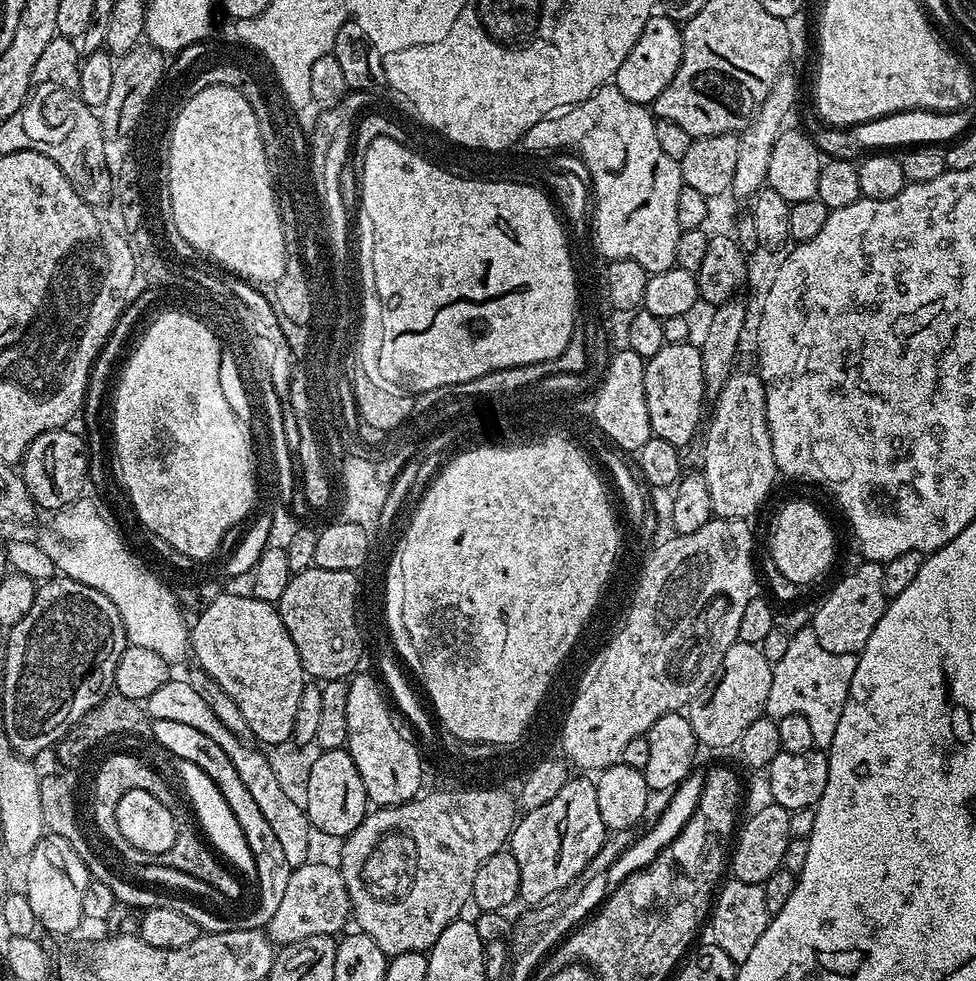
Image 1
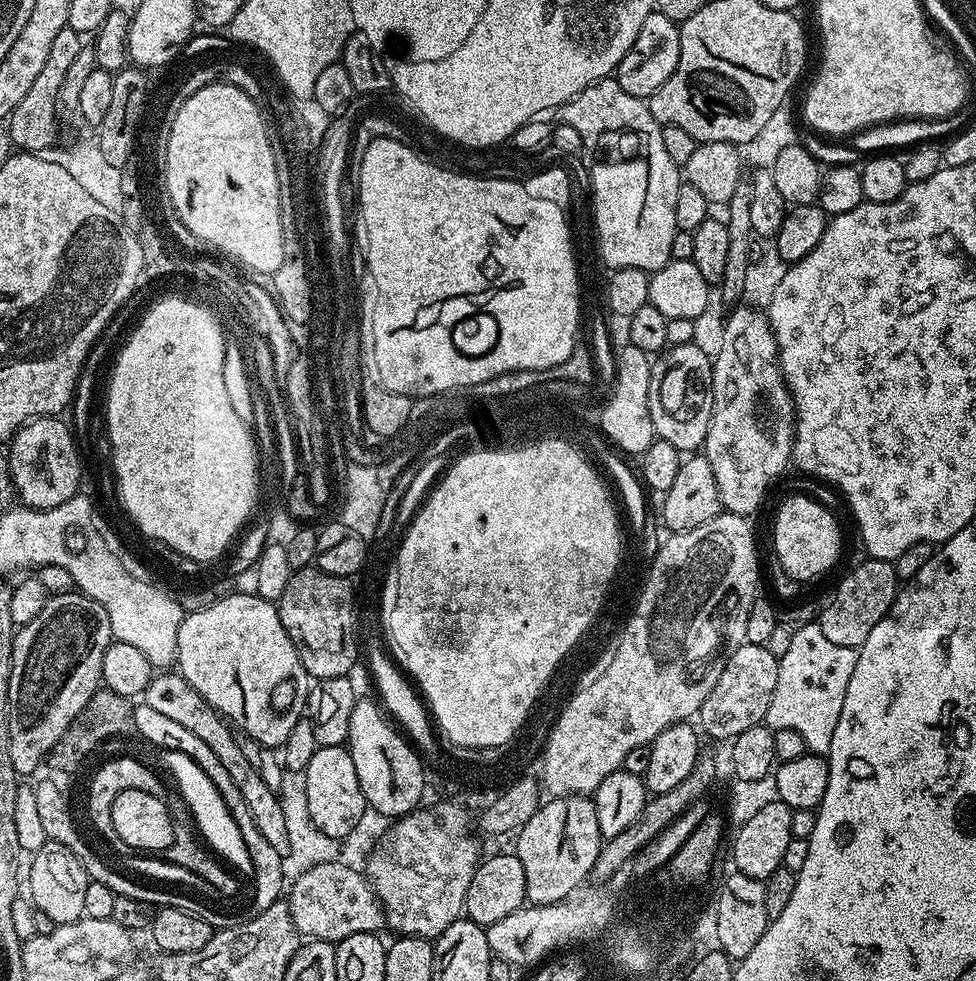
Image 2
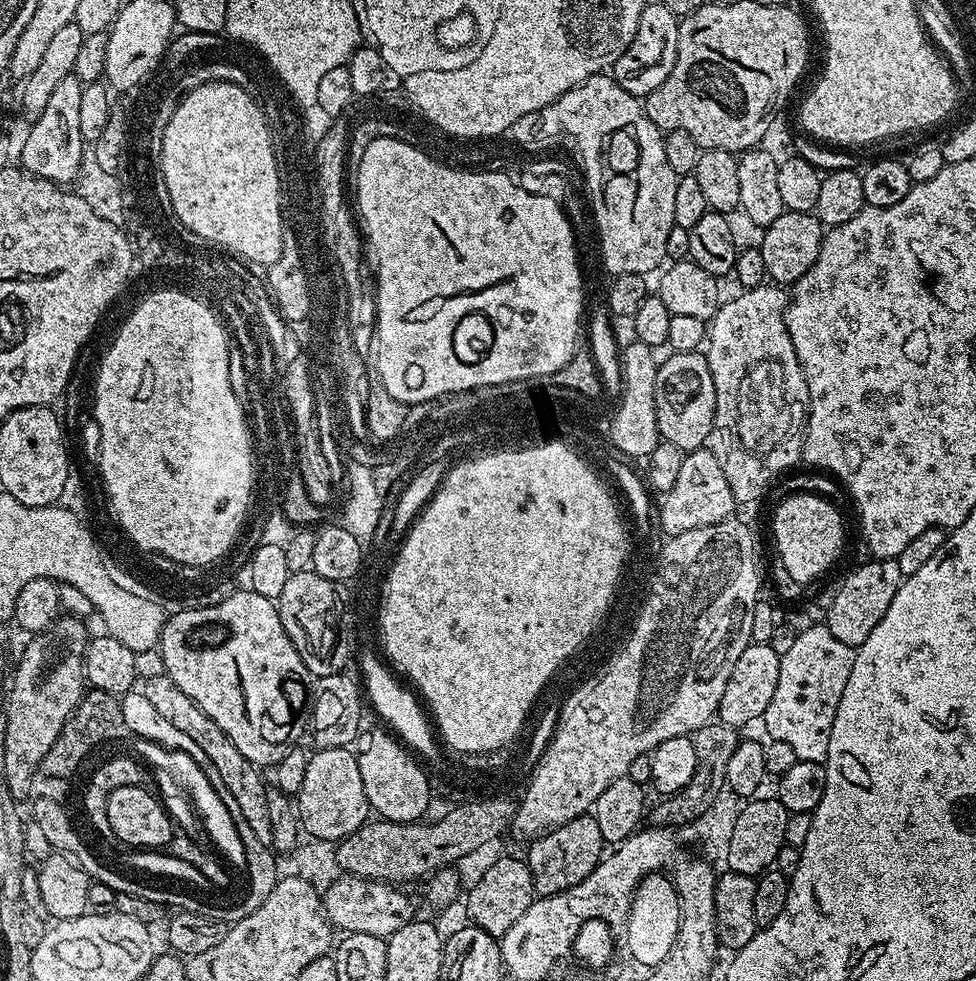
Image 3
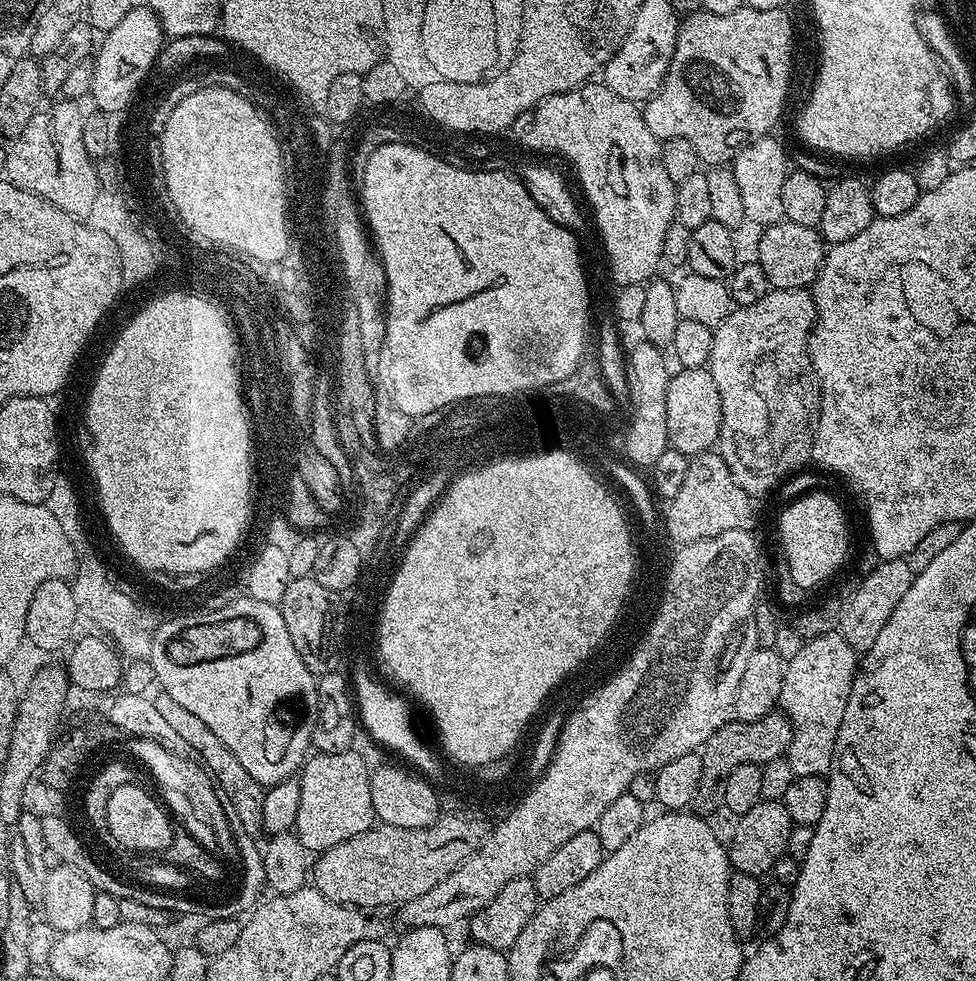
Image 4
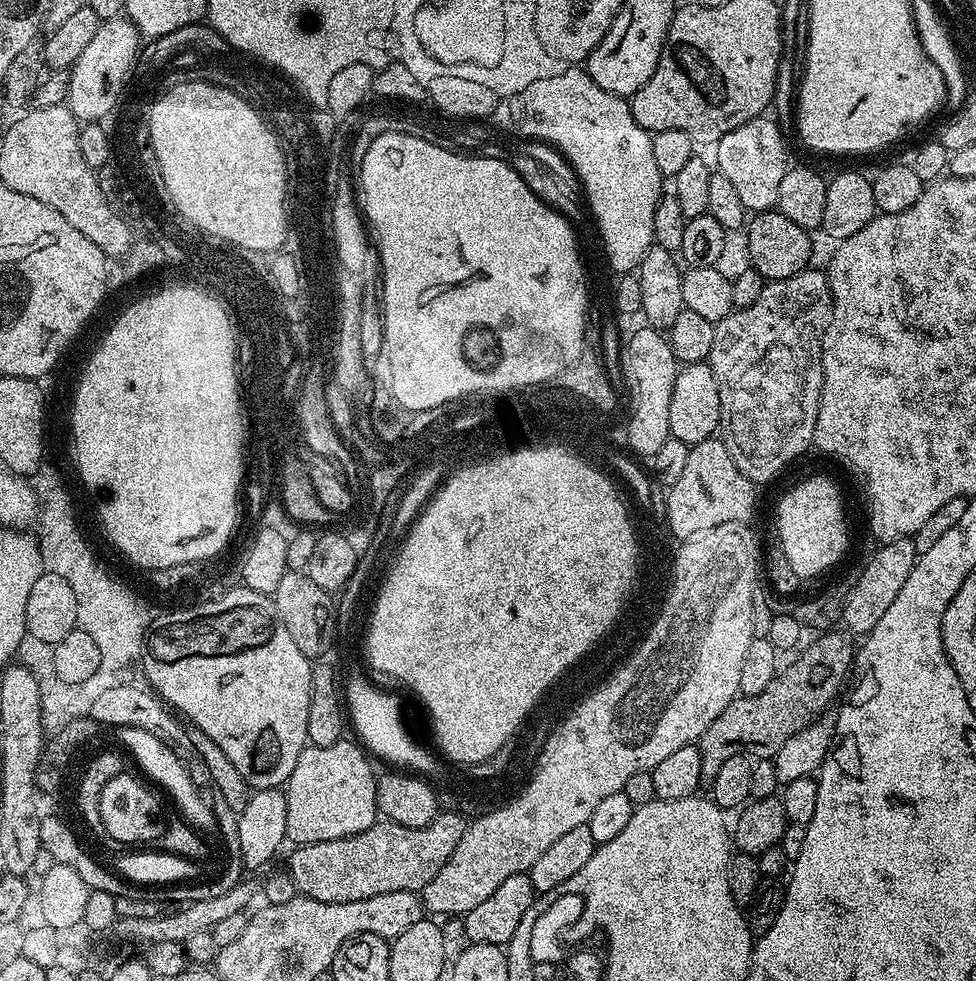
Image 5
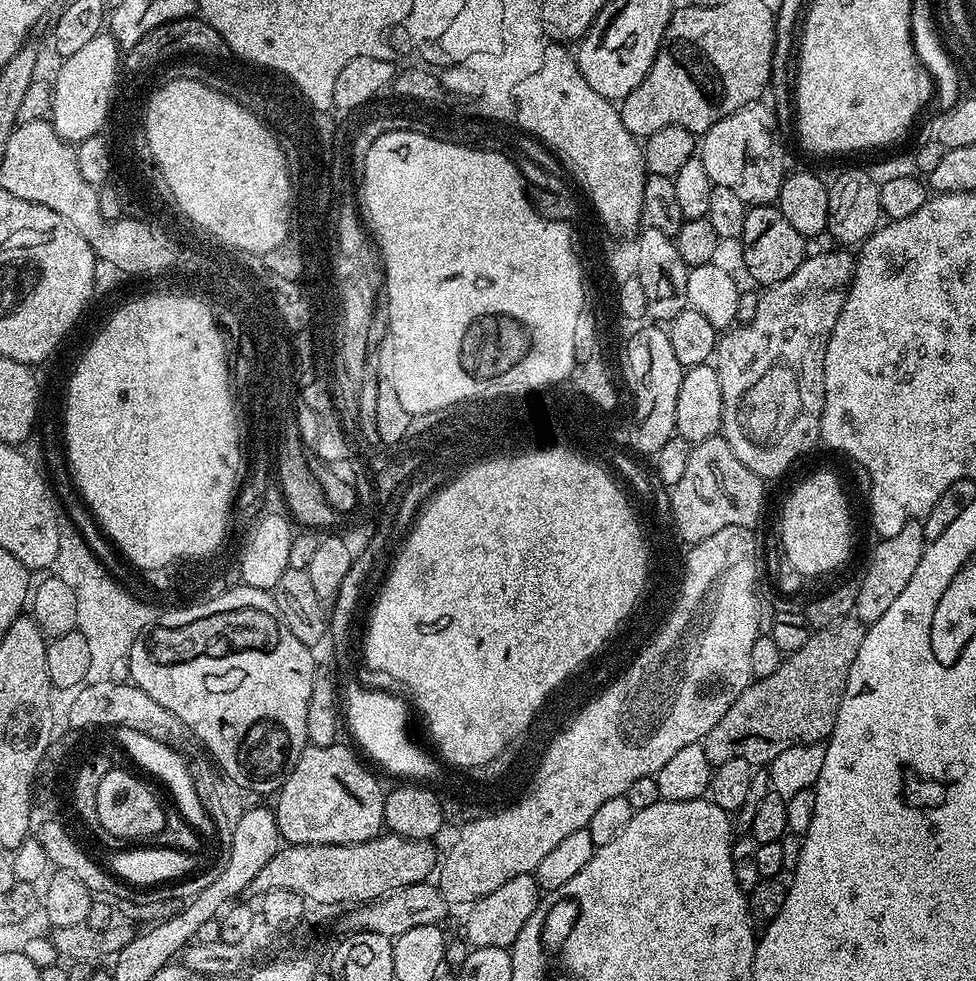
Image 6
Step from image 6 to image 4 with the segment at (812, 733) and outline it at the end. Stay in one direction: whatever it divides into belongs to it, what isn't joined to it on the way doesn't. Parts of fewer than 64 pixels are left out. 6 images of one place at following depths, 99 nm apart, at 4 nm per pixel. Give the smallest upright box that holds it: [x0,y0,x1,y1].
[695,710,792,800]

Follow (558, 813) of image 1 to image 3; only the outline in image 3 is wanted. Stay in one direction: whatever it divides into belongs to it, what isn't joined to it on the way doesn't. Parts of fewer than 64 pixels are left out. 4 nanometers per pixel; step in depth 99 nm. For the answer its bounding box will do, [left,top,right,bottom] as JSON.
[526,814,606,897]

